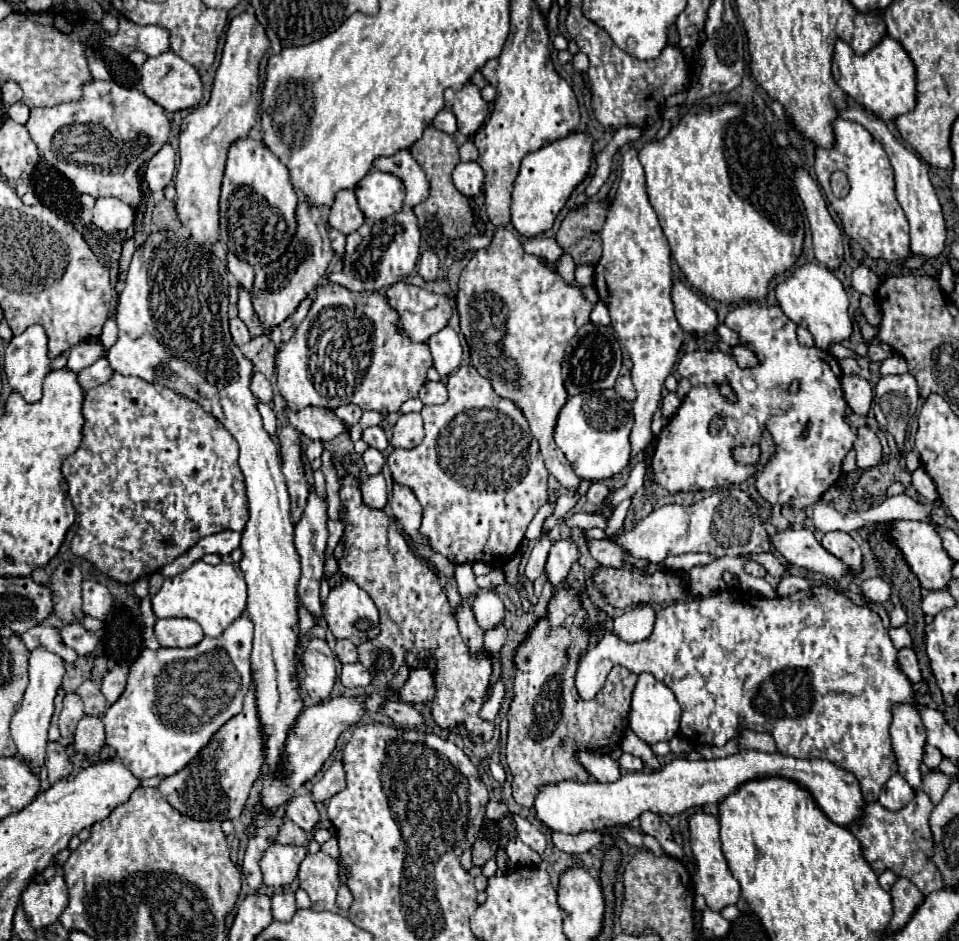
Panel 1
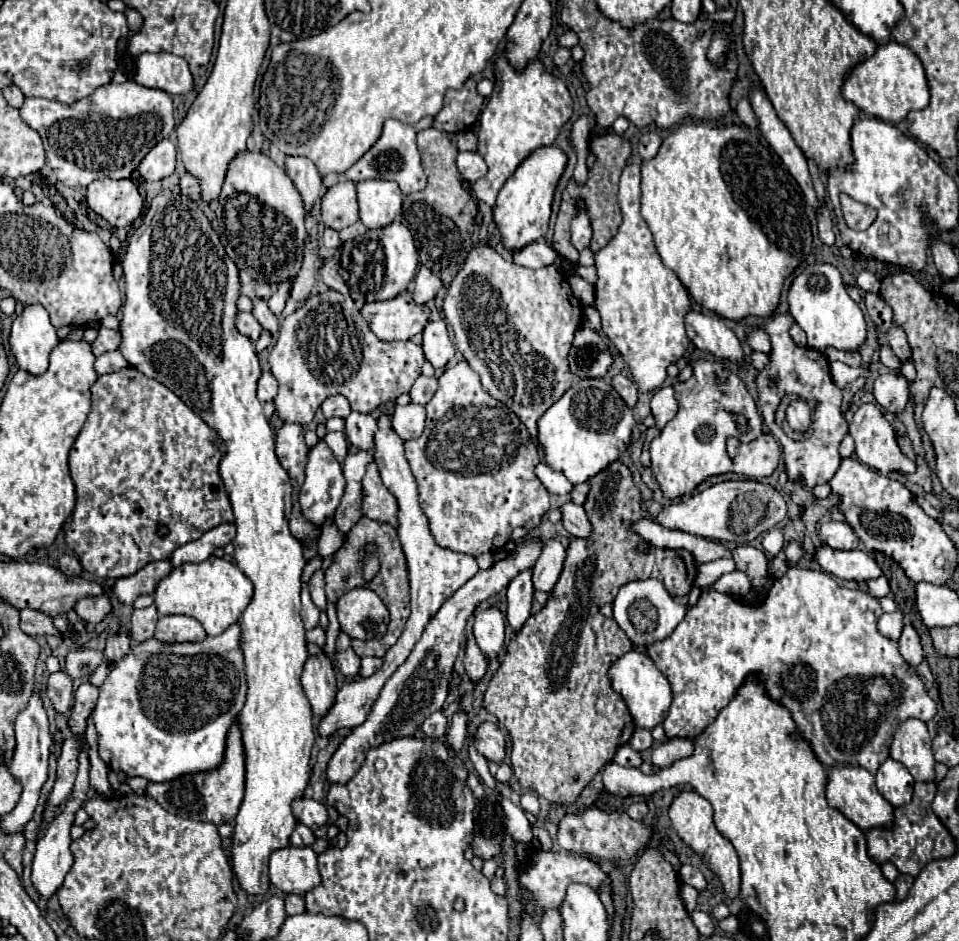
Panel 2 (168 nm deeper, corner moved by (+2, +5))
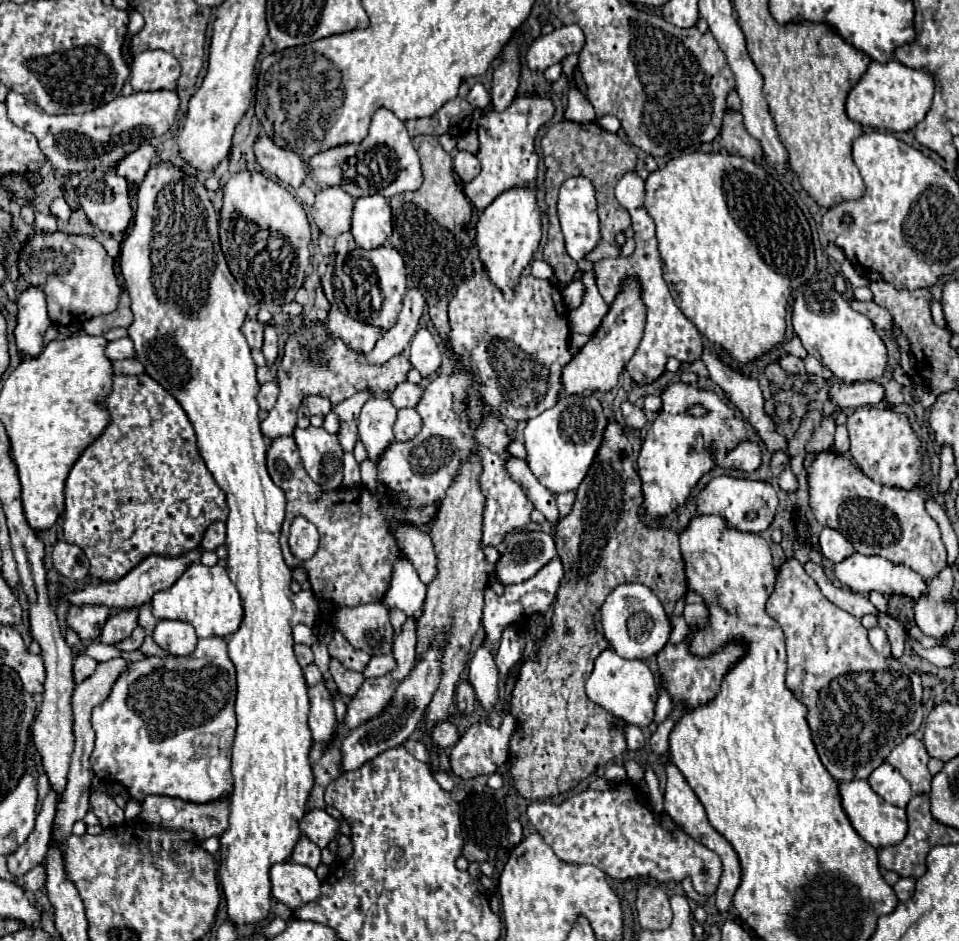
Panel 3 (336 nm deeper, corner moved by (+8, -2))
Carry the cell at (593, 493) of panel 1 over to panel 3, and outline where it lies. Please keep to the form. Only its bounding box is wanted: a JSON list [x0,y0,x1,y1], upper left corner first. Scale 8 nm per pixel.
[556,492,574,518]

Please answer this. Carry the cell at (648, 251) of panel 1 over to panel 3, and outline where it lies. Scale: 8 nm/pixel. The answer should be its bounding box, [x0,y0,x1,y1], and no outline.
[594,172,702,384]

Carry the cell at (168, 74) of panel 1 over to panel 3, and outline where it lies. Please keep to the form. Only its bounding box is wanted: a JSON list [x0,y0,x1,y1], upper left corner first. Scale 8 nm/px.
[130,50,180,90]

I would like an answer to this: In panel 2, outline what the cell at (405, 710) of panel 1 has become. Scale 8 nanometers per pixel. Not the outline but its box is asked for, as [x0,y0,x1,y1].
[420,711,446,739]

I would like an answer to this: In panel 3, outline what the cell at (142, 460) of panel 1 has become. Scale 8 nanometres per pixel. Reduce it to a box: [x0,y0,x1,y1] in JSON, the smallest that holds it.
[64,374,228,580]

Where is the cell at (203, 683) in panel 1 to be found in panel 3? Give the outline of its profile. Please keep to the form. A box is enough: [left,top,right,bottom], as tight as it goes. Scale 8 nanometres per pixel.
[90,636,236,804]

